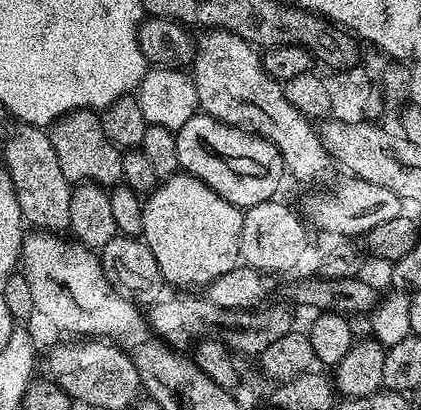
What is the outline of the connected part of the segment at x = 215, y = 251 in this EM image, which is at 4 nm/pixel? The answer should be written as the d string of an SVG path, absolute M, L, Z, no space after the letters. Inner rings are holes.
M182 171L173 177L160 180L159 186L148 196L143 202L143 218L145 219L145 227L143 228L142 240L148 245L149 250L153 251L153 259L157 259L157 266L160 267L161 275L164 282L168 286L171 285L199 285L205 287L209 283L213 283L213 279L217 279L217 275L225 275L225 271L233 271L236 265L240 264L240 247L242 235L242 221L244 210L238 209L233 203L229 203L225 199L221 199L221 195L217 195L217 191L213 191L205 182L199 181L196 177L192 177L190 173Z

